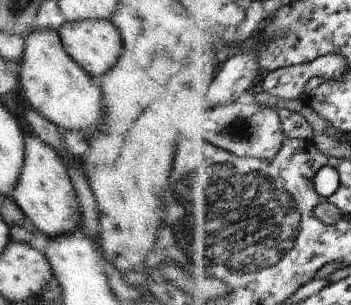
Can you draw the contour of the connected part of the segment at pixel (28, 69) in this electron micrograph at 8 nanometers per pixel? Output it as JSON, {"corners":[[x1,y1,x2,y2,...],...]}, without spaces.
{"corners":[[32,28,24,36,24,49,19,62,19,84,23,98,31,104,39,114,48,118,55,126,63,129,76,130,93,134,97,126,103,122,103,114,99,110,99,88,95,78,91,78,68,54,57,31]]}

